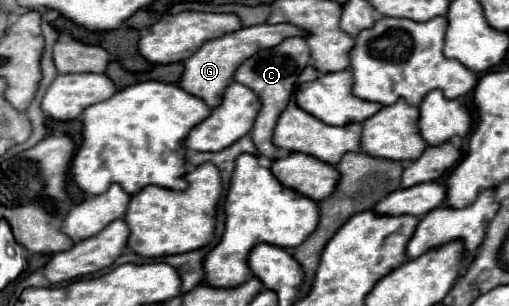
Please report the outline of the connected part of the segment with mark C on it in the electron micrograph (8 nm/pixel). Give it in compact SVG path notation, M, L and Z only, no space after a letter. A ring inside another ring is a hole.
M288 38L282 44L278 44L276 48L262 50L238 66L234 80L252 88L258 94L258 98L262 100L262 108L260 108L258 118L254 122L254 128L250 132L260 156L276 160L276 158L282 158L286 154L284 150L280 150L272 144L272 132L276 126L276 118L282 114L284 106L288 104L288 100L296 88L296 80L302 74L302 70L308 66L308 62L310 62L310 54L308 54L306 40L304 38Z

